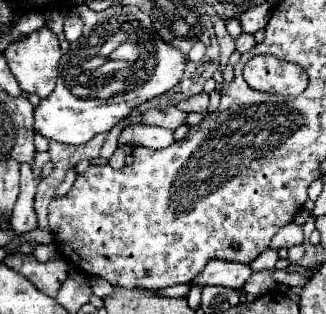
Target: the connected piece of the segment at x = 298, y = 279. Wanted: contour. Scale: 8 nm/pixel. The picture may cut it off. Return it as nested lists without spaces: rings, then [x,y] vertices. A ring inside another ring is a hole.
[[[279,269],[274,272],[274,281],[278,285],[285,284],[290,287],[304,287],[308,283],[308,280],[309,278],[305,277],[301,273],[289,273]]]

